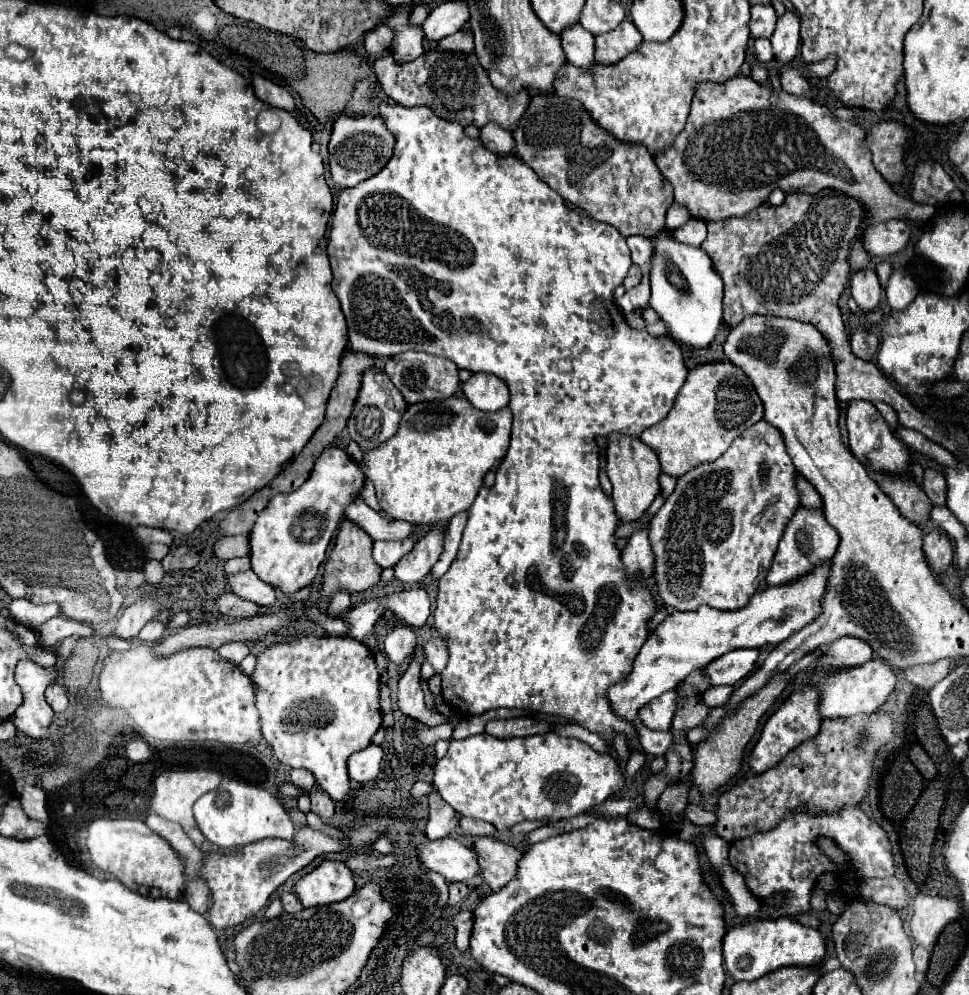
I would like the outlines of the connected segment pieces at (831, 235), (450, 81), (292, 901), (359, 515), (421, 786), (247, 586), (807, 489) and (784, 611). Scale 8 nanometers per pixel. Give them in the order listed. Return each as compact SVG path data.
M824 188L818 194L788 194L784 204L778 208L762 204L760 208L752 210L748 216L742 218L726 218L708 222L708 238L702 242L702 250L710 256L716 272L724 280L724 322L734 328L746 316L762 314L762 316L782 316L800 322L808 322L818 328L820 334L828 340L830 356L836 366L836 396L842 402L850 402L854 398L862 400L882 400L890 404L896 414L898 422L906 428L920 432L920 410L904 398L896 386L872 364L860 360L852 354L848 334L840 316L838 300L846 288L850 278L850 264L848 254L852 242L864 228L864 206L856 202L856 198L842 194L832 188Z
M436 48L424 52L412 62L398 64L392 54L386 54L374 62L376 78L386 92L400 106L428 106L440 118L450 122L458 122L460 126L474 124L482 128L490 120L498 122L502 128L512 130L520 122L522 114L526 112L530 94L528 90L520 88L518 94L502 94L498 88L492 86L488 72L480 66L474 52L460 54L460 52L438 52Z
M294 892L282 894L280 900L282 900L282 906L284 906L284 912L288 912L288 914L296 914L296 912L302 910L302 904L300 904L300 900L296 898Z
M360 496L348 504L346 516L362 526L372 540L404 540L416 532L416 524L406 520L390 520L380 512L368 508Z
M418 780L418 782L414 784L414 788L412 788L410 796L416 800L418 796L428 796L430 792L434 792L434 786L432 786L430 782L426 782L426 780Z
M252 570L230 574L228 578L228 588L232 594L236 594L242 600L250 600L258 606L272 606L276 602L276 592L272 586L256 578Z
M800 474L796 476L796 490L800 494L802 506L806 506L806 508L820 508L822 506L822 500L818 498L820 494L816 492L816 488L808 480L804 480Z
M820 562L812 572L806 572L800 580L792 584L782 584L776 588L760 588L756 596L740 610L716 610L710 606L700 606L694 612L678 612L674 610L644 642L640 654L636 656L636 664L632 664L632 672L624 684L614 684L608 688L608 700L612 700L616 708L616 716L624 716L624 720L636 720L636 728L640 728L640 748L646 756L664 756L664 752L672 746L672 738L666 738L664 732L646 730L638 720L638 710L648 704L652 698L674 690L680 680L684 680L690 672L702 670L712 660L722 654L738 648L764 648L776 646L796 634L800 628L816 620L822 612L822 598L828 586L832 562Z

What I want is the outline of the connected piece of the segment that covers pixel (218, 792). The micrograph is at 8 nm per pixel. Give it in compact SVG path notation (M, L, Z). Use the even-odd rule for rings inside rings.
M224 780L216 790L204 794L194 804L194 818L204 838L222 850L232 850L266 838L292 840L294 834L290 810L274 792L236 780Z

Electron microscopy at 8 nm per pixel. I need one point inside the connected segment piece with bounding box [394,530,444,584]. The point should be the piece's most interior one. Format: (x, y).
(412, 567)

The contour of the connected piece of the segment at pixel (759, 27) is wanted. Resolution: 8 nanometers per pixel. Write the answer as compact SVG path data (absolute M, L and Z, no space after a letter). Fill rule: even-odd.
M756 4L750 8L750 32L754 38L770 38L776 26L776 12L772 4Z

